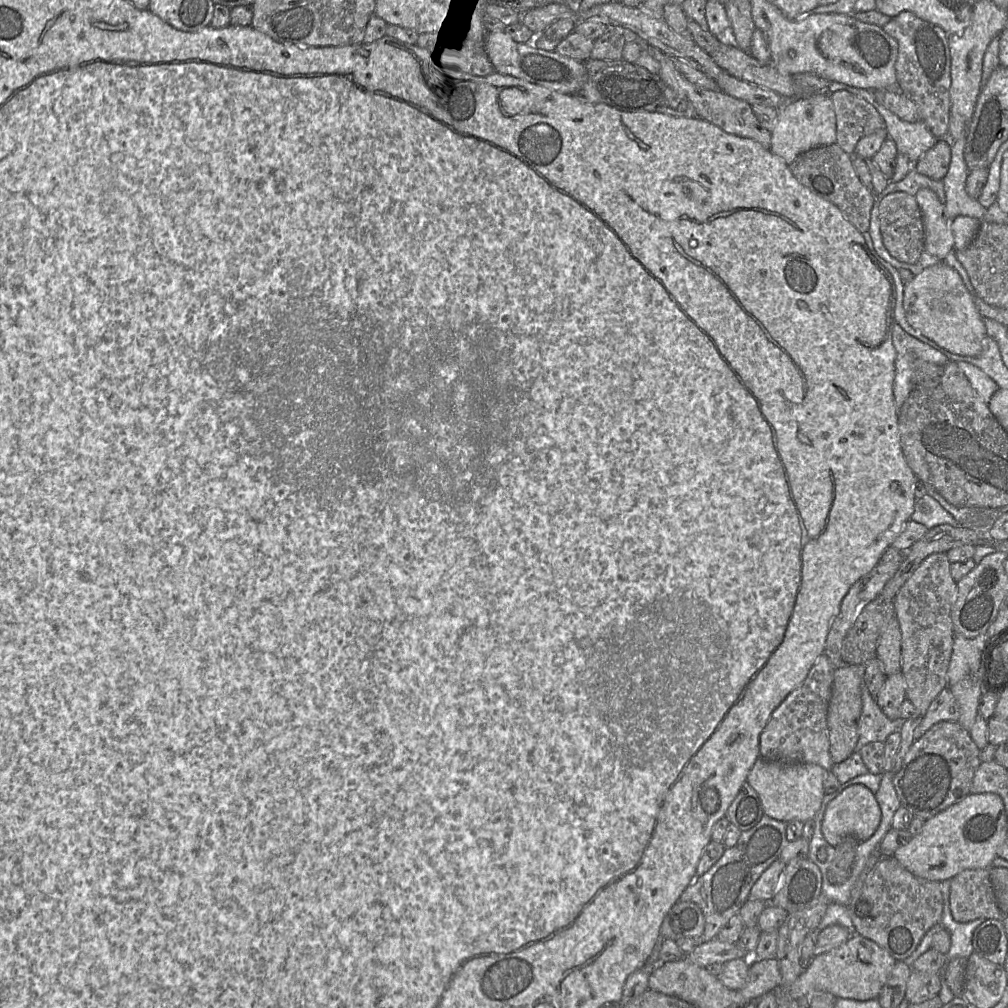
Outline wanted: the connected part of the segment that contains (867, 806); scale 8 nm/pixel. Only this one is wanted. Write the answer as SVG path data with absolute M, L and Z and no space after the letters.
M855 784L846 788L828 804L822 821L822 833L832 846L837 846L845 840L863 842L875 833L881 822L881 817L881 808L875 793L865 785Z

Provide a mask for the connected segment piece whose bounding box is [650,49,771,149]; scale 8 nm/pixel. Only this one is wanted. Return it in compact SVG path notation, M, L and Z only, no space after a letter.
M650 49L653 57L660 63L660 78L680 96L688 99L696 111L696 117L719 127L728 134L752 139L764 148L770 149L771 132L765 129L752 111L752 106L744 100L729 96L721 91L712 91L689 82L674 66L672 59L659 49Z

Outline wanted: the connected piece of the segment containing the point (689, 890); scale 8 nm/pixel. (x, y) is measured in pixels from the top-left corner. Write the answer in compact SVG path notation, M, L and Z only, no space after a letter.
M764 814L754 827L742 831L737 843L732 847L726 847L721 858L707 872L697 875L682 892L678 900L696 903L704 914L705 927L701 941L716 938L731 917L740 913L753 885L763 872L780 858L788 843L786 828L786 822Z

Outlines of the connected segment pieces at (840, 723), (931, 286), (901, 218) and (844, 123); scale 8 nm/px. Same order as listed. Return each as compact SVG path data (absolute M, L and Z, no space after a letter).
M842 664L835 667L832 695L827 713L827 726L830 742L830 755L834 764L838 764L855 752L859 734L859 719L862 711L862 685L864 666Z
M944 262L930 266L904 286L903 307L911 327L940 347L961 356L979 356L987 330L974 298L960 274Z
M894 192L885 196L879 204L880 233L884 247L900 262L916 263L924 248L924 224L916 197L907 192Z
M840 90L830 94L836 116L836 144L853 155L857 142L885 127L879 112L866 100Z

